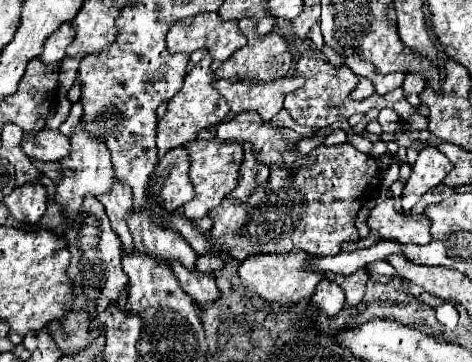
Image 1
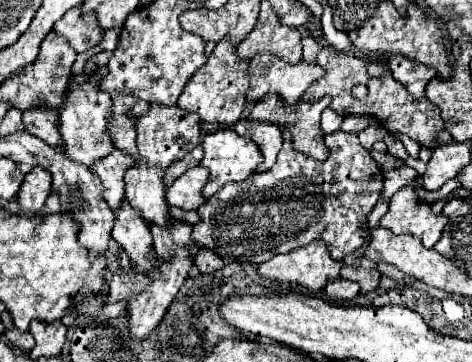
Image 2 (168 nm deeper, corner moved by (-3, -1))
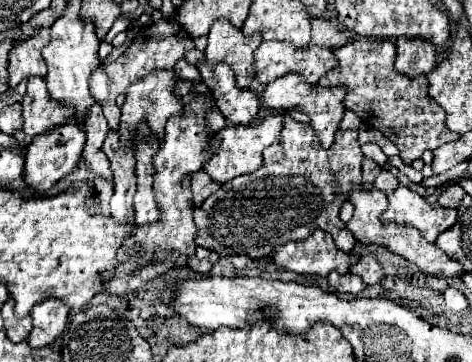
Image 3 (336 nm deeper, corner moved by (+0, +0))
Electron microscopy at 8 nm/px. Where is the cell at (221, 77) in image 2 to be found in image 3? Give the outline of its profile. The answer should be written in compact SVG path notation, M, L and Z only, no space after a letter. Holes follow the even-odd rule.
M215 20L209 32L209 44L205 50L205 62L215 66L225 62L235 72L235 86L245 90L253 82L253 52L261 44L261 36L243 36L241 28L235 28L227 20Z

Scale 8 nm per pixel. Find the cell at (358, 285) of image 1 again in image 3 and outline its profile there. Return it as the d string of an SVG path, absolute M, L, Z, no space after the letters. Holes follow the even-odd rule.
M361 256L361 258L349 268L349 272L359 274L367 286L379 284L379 282L383 280L383 270L381 270L381 264L375 260L375 256Z

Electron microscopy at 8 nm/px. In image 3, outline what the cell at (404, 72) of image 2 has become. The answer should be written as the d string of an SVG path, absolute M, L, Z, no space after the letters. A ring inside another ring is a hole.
M397 38L397 58L395 58L395 70L399 74L405 74L407 78L427 76L435 68L435 46L423 40L407 40Z

